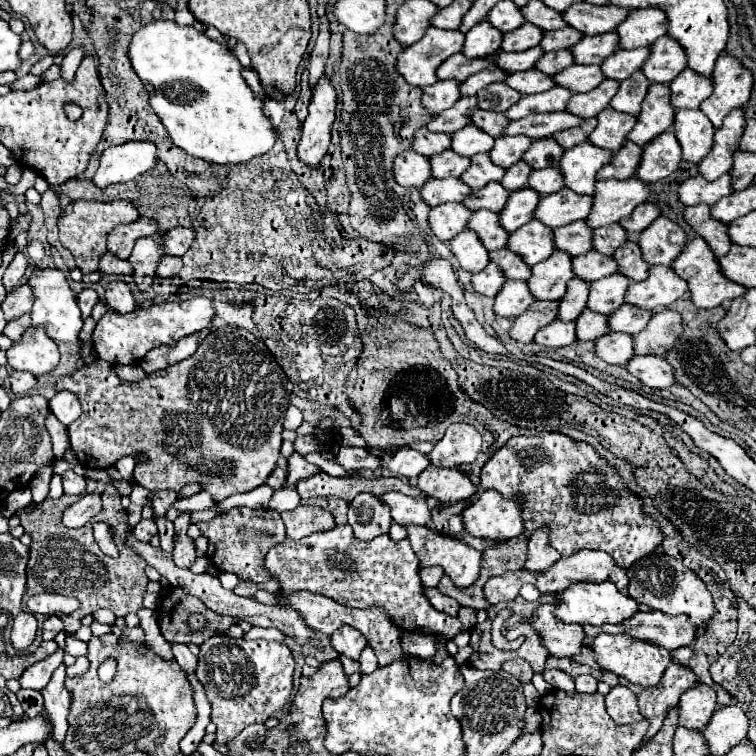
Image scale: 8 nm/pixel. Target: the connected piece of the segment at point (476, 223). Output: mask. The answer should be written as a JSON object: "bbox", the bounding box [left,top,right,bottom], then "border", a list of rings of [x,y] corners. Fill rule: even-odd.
{"bbox":[467,211,509,251],"border":[[[475,211],[467,223],[467,229],[479,235],[479,241],[483,241],[483,247],[487,247],[487,251],[505,247],[507,235],[509,235],[503,227],[499,227],[497,213],[491,213],[491,211]]]}

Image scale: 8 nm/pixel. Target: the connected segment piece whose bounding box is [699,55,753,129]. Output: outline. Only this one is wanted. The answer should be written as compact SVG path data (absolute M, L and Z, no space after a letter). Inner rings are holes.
M719 55L711 71L711 81L713 95L705 99L699 109L709 117L713 127L719 129L723 119L733 109L739 109L749 101L753 75L747 69L743 69L743 65L737 59L729 55Z

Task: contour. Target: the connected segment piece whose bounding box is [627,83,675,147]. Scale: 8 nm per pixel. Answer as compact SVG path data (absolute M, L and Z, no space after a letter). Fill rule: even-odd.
M663 83L649 85L649 93L641 103L641 113L637 115L637 125L627 135L629 141L645 147L649 141L659 137L673 125L675 109L671 109L669 87Z

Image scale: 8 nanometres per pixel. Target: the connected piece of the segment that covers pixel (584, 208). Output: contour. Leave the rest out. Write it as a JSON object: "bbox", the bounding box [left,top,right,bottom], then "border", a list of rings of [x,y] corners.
{"bbox":[533,187,593,229],"border":[[[563,187],[561,191],[539,199],[539,207],[535,207],[533,219],[555,229],[573,223],[577,219],[585,219],[591,213],[591,205],[593,197],[577,195],[575,191]]]}

